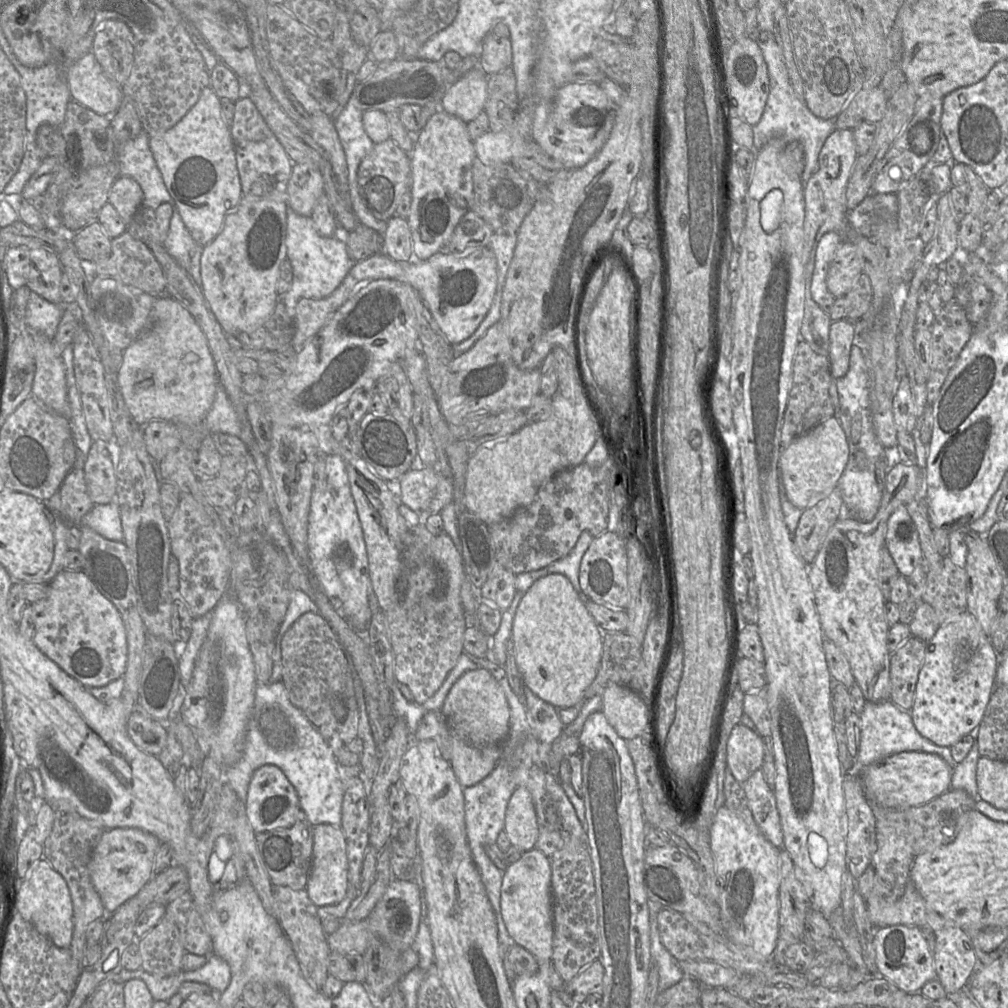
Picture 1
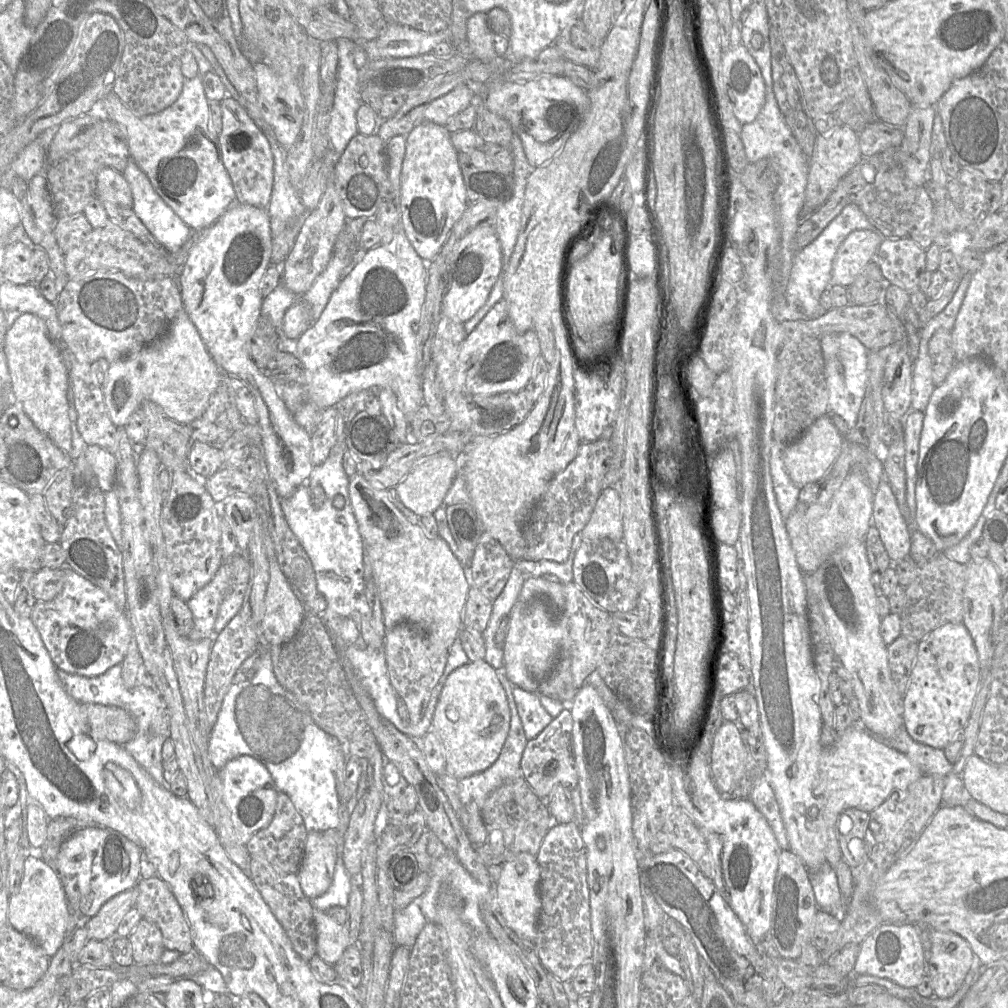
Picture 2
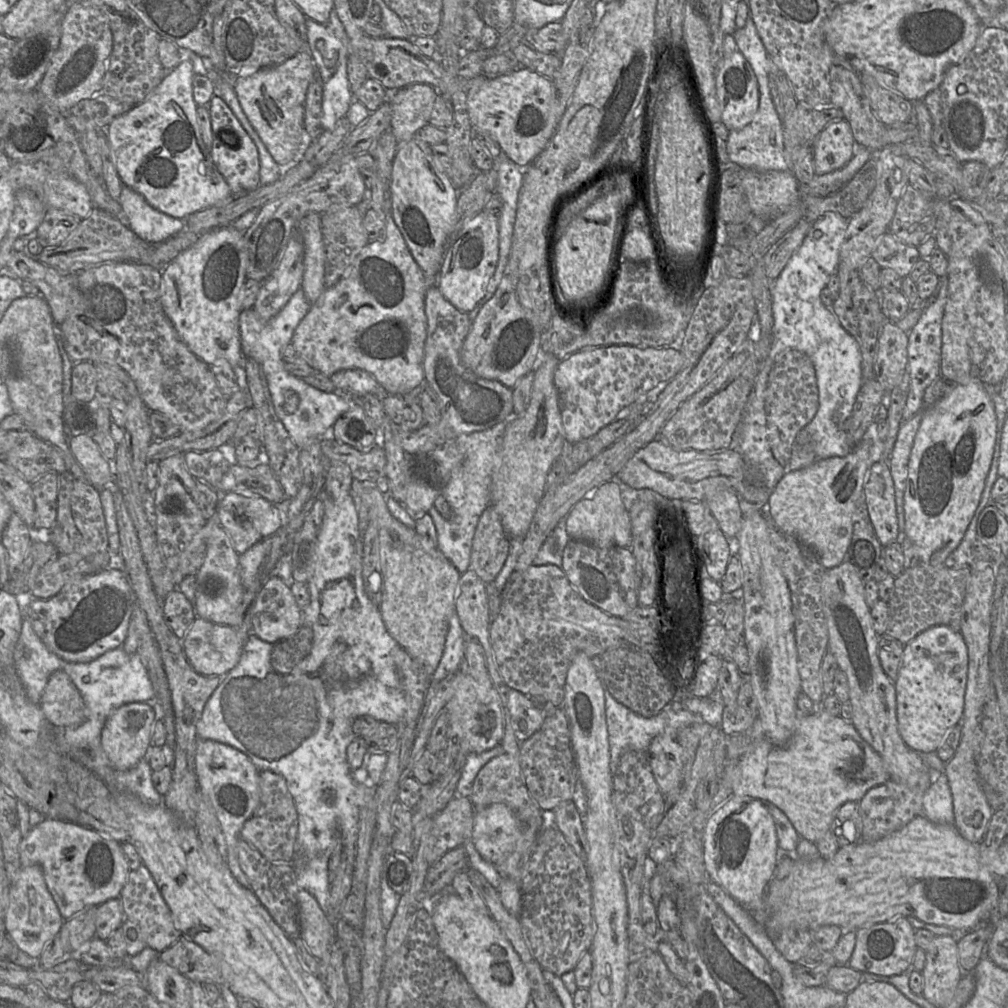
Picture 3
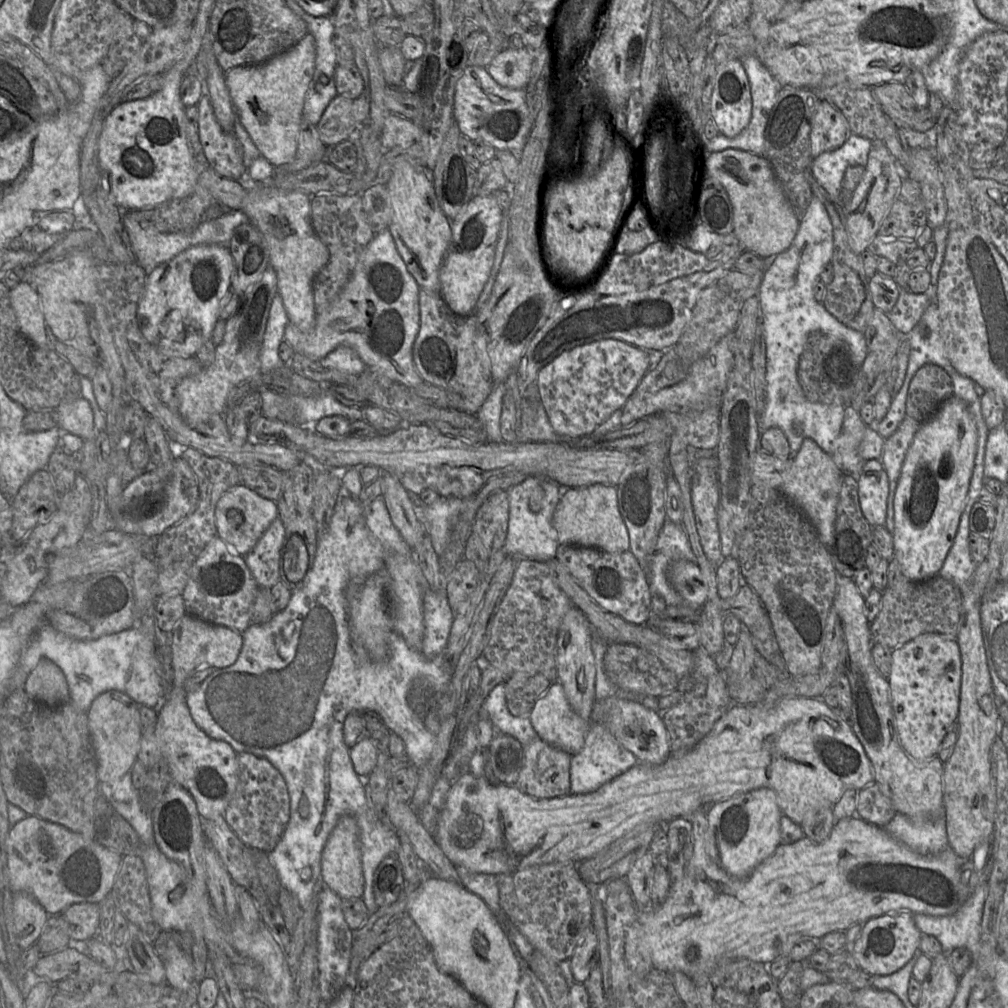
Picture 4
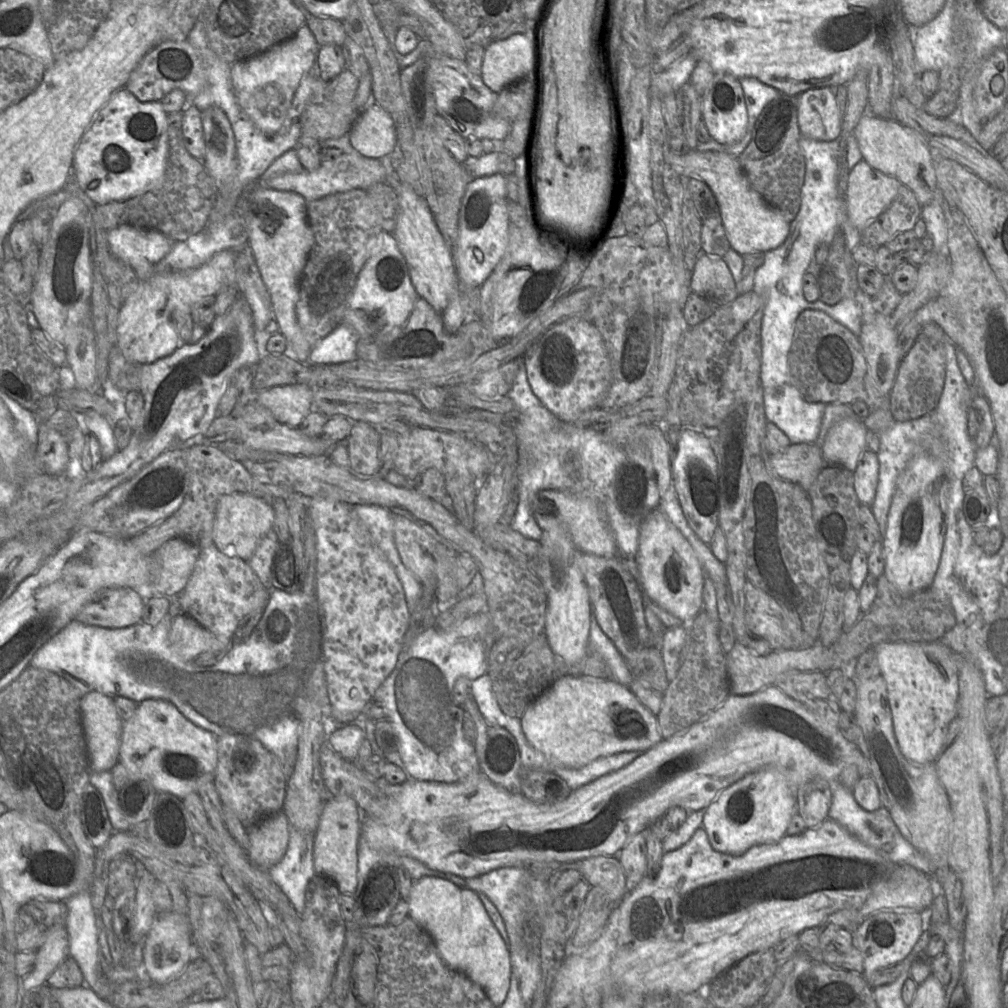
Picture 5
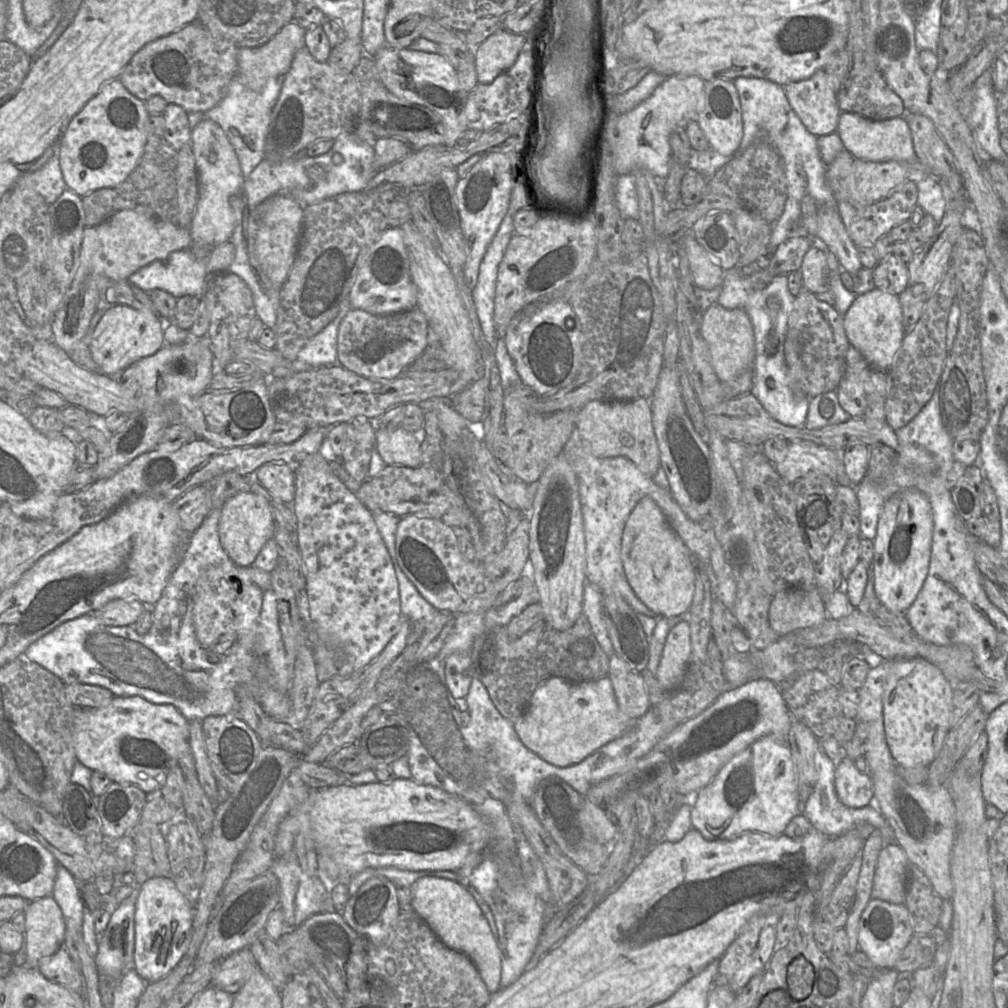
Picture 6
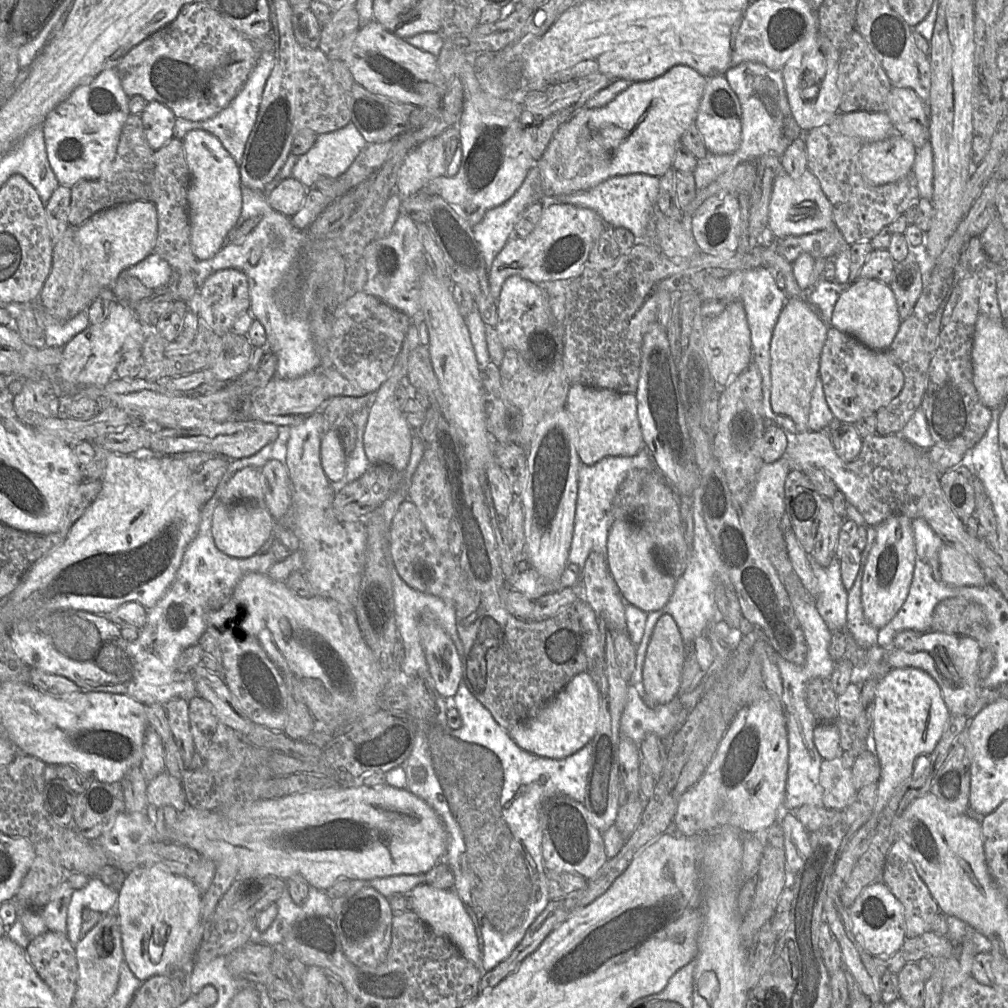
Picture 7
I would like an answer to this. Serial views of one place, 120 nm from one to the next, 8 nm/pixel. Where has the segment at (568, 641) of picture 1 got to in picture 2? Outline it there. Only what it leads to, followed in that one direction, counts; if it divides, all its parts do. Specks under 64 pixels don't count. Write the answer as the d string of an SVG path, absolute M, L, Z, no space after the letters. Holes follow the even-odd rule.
M555 576L528 577L520 591L510 614L511 637L504 650L505 672L514 686L519 686L525 691L537 693L540 683L546 679L552 669L556 653L568 635L568 624L565 618L566 596L563 583Z

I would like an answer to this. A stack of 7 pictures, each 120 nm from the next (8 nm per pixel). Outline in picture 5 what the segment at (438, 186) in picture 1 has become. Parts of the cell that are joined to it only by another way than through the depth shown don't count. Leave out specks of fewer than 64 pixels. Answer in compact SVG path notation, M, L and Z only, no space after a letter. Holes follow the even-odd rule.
M401 184L396 195L398 212L392 234L405 258L411 282L419 297L425 299L437 312L443 313L451 300L460 294L460 283L452 254L424 197L406 184Z

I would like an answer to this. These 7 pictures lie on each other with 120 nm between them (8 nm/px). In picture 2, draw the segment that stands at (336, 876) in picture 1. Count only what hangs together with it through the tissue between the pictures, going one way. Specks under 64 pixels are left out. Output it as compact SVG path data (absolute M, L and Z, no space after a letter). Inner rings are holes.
M323 832L308 834L298 879L305 896L314 900L332 884L338 860L336 847Z

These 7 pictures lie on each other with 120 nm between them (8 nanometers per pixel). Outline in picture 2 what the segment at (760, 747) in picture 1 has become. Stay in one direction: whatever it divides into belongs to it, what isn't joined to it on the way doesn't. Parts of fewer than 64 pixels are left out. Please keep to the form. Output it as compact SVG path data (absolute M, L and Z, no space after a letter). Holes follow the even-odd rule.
M725 722L712 742L710 769L720 793L729 791L742 777L746 748L737 725Z

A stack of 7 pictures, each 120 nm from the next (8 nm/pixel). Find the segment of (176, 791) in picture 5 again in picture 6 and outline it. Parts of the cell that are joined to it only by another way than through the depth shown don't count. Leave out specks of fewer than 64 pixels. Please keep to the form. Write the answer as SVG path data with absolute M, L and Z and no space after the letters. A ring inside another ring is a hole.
M139 696L115 697L104 707L77 709L73 730L76 758L78 763L92 771L106 774L114 783L138 786L148 795L163 787L166 773L178 765L180 756L186 751L189 722L176 707L154 704Z

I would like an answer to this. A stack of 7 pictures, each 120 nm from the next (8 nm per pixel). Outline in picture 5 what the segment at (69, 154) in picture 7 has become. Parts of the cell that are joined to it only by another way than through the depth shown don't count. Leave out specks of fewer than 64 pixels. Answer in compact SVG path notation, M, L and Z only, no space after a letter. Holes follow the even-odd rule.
M125 87L111 97L74 152L72 176L91 201L126 200L161 183L169 155L167 117L160 101L141 102Z

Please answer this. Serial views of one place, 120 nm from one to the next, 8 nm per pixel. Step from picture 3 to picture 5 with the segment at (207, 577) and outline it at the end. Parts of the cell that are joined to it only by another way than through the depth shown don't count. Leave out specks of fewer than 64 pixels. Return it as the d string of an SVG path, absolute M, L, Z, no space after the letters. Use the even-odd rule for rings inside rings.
M213 542L200 550L188 583L178 595L182 612L213 633L225 648L232 645L234 633L243 618L264 608L267 600L268 587L262 584L248 562L234 556L230 549L220 550Z

